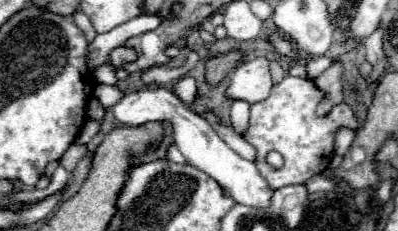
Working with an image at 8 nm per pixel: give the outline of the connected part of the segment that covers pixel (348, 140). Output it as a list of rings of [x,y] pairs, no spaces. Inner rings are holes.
[[[343,128],[337,138],[335,138],[335,155],[344,156],[354,140],[355,132],[348,128]]]

